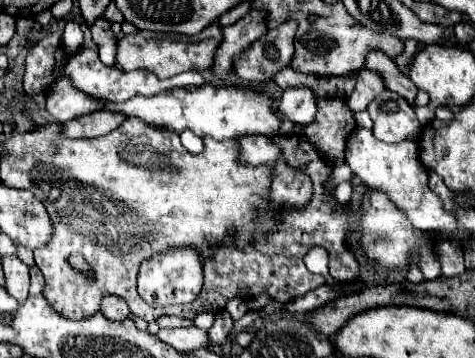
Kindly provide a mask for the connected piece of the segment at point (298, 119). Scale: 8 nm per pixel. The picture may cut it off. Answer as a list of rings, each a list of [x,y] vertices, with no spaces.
[[[305,85],[287,87],[279,101],[279,111],[295,125],[307,125],[317,113],[317,95]]]

